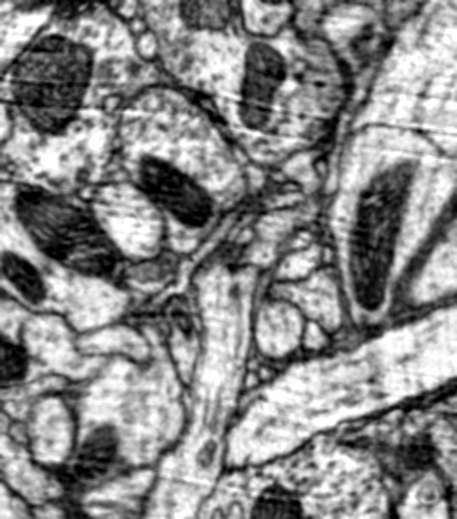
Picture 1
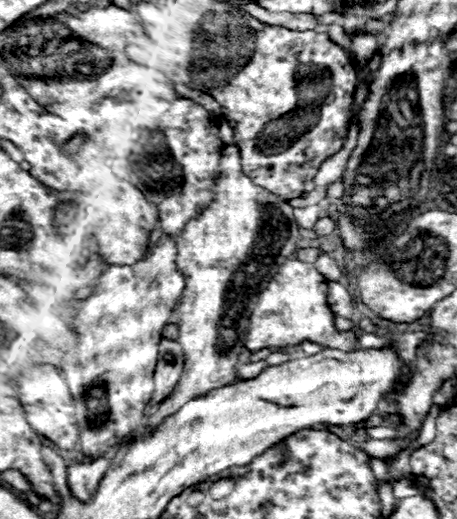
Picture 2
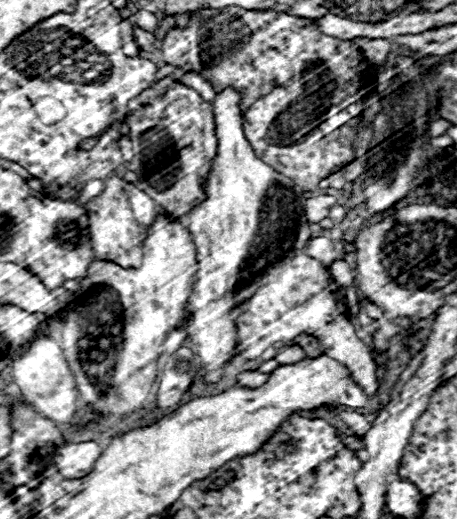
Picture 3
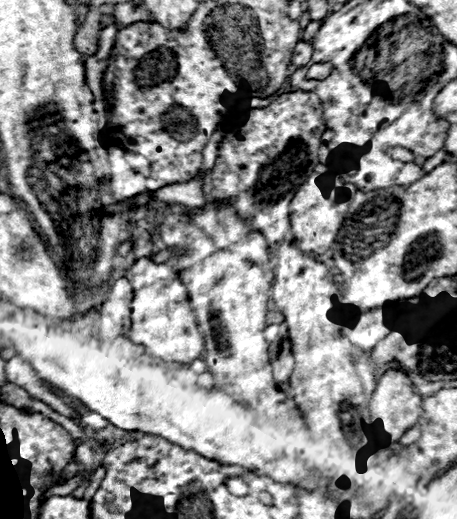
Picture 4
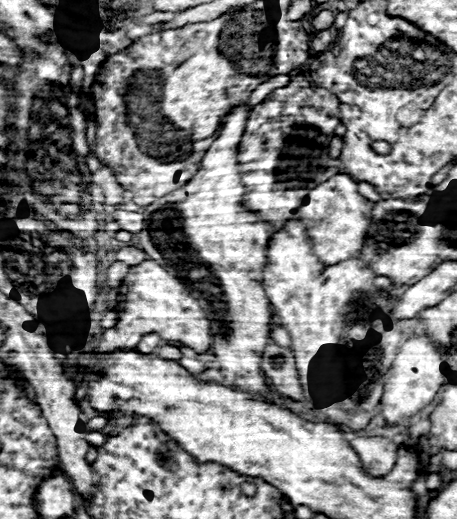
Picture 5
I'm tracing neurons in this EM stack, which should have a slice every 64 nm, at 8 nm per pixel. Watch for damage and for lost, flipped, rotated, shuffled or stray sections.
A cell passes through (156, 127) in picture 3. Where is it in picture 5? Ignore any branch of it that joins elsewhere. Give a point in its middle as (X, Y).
(286, 140)

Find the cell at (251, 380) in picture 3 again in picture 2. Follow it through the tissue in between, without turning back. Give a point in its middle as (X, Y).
(225, 255)

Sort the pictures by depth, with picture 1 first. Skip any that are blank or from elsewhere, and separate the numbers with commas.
1, 4, 2, 5, 3

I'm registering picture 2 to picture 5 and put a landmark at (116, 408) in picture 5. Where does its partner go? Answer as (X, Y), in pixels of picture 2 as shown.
(343, 414)

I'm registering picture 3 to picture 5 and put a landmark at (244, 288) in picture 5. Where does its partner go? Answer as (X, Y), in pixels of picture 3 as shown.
(210, 288)

